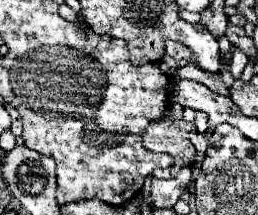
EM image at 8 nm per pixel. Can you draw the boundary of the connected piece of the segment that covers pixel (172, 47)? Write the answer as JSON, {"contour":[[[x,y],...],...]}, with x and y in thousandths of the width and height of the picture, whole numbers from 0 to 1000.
{"contour":[[[643,186],[643,223],[636,223],[636,233],[643,233],[643,251],[651,251],[651,260],[667,260],[667,270],[682,270],[682,279],[721,270],[729,288],[760,298],[760,279],[744,270],[744,242],[736,242],[705,195],[667,195],[667,186],[651,195],[651,186]]]}

